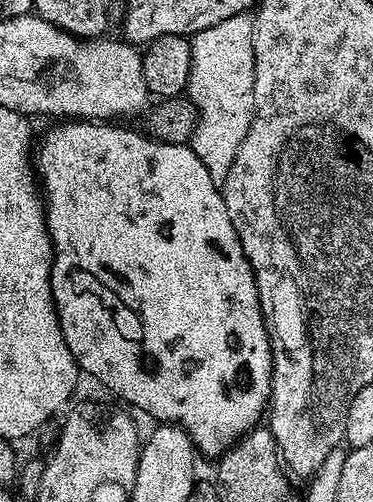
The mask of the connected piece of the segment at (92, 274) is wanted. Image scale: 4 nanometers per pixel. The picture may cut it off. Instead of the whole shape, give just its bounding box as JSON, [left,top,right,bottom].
[36,121,273,457]

